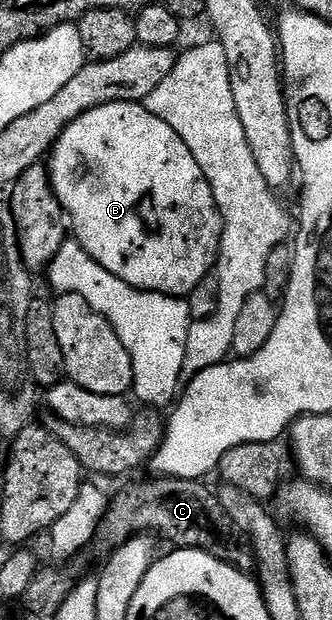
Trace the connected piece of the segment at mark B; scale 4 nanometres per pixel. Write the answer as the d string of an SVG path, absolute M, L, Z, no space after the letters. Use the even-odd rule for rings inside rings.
M114 101L110 104L99 104L89 112L83 113L76 121L70 122L66 130L56 139L56 143L50 149L50 159L46 164L48 174L52 178L52 189L58 198L60 205L64 207L64 215L67 223L70 225L71 235L76 243L98 262L114 278L122 278L130 286L134 286L143 292L161 292L163 296L175 296L177 298L187 298L192 293L194 286L202 282L216 267L216 257L220 254L220 239L224 229L224 219L218 210L218 202L214 202L214 194L210 182L206 182L206 174L202 174L202 166L194 159L194 154L190 154L190 146L162 122L143 103L134 101Z

